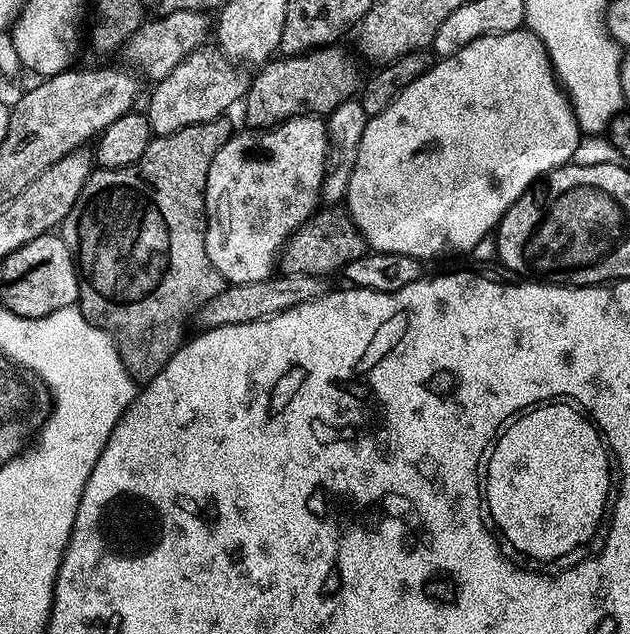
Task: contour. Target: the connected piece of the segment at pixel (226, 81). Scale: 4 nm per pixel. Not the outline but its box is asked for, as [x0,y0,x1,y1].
[145,49,248,136]

